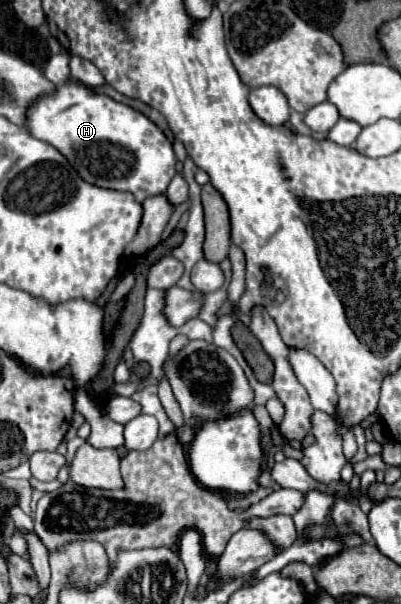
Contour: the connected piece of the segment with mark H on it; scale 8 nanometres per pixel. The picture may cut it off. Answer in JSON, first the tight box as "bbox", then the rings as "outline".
{"bbox":[29,84,177,200],"outline":[[[63,84],[57,88],[57,96],[41,96],[33,108],[29,108],[29,132],[37,136],[39,140],[45,140],[53,144],[67,160],[77,168],[79,176],[91,184],[97,184],[101,188],[113,188],[113,190],[127,190],[137,196],[137,200],[145,200],[149,196],[163,194],[171,182],[171,178],[177,174],[175,164],[175,152],[171,148],[171,142],[167,136],[157,128],[147,116],[133,110],[127,104],[115,102],[109,96],[97,94],[81,84]]]}

